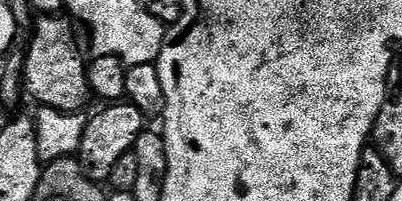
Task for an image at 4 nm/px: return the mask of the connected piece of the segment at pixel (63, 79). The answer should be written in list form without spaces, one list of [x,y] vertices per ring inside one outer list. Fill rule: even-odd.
[[[70,17],[39,18],[38,28],[30,39],[30,48],[26,51],[26,64],[21,64],[20,74],[24,80],[24,91],[42,107],[51,107],[54,111],[78,113],[86,102],[91,102],[90,86],[86,80],[87,56],[82,56],[74,46],[78,43],[78,31],[75,20]]]

